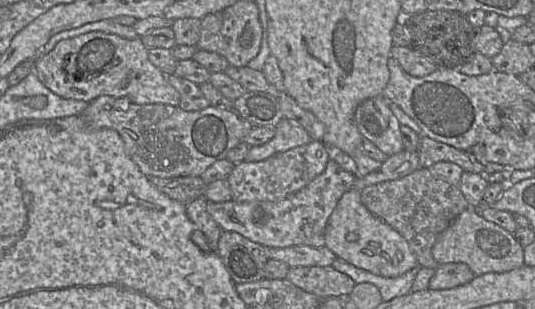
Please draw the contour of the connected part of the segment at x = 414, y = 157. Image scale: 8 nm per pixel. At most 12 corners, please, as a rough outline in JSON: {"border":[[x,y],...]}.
{"border":[[418,152],[388,156],[377,170],[357,176],[352,188],[405,177],[418,168]]}

